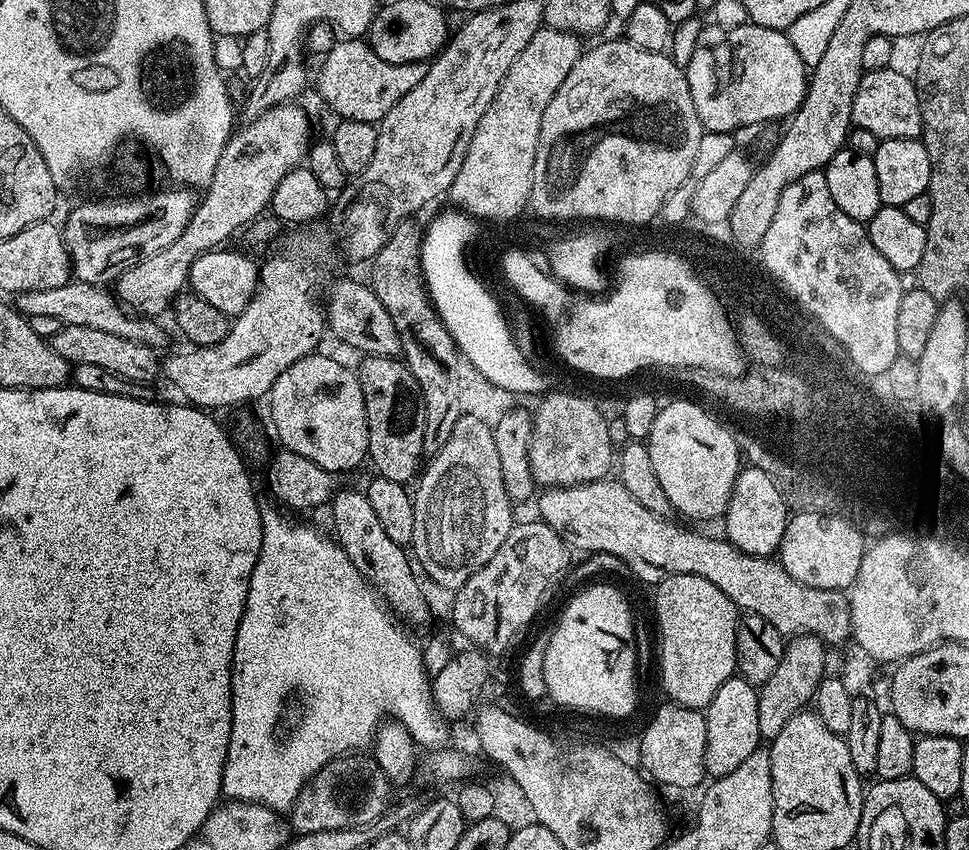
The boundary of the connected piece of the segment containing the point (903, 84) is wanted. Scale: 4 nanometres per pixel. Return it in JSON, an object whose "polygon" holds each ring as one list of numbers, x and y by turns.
{"polygon":[[896,66,864,72,854,94,852,123,862,130,870,130,870,134,877,136,880,141,894,138,917,139,923,133,924,123,915,79,909,73,907,76,906,73,899,72]]}

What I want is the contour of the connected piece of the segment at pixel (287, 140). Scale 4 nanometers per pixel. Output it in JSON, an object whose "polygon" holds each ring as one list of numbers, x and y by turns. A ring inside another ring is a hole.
{"polygon":[[296,102,279,104,257,120,247,121,245,128,237,127,233,131,218,158,218,166,214,166,214,174,206,181,204,196,202,192,186,230,166,250,139,260,115,281,115,295,125,308,141,316,160,318,185,291,192,263,202,254,227,245,239,228,247,229,263,213,260,211,271,205,274,186,292,168,301,167,310,147,308,116,298,105]]}

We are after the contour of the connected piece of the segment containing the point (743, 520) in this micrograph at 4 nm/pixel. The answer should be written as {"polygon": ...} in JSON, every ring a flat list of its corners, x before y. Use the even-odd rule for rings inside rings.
{"polygon":[[751,466,741,467,734,482,728,511,722,517,723,535,738,550,751,556,775,557,780,551,782,534,790,519,790,511,770,477]]}

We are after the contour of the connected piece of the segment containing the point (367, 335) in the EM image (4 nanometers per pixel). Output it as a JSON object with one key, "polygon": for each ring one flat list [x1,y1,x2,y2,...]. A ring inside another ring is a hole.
{"polygon":[[336,280,328,292,326,300,326,324,330,332,344,344,357,348,364,356,399,357,400,339,394,322,390,322,390,314,386,314,386,306,378,302,374,290,367,283,359,284,356,280]]}

